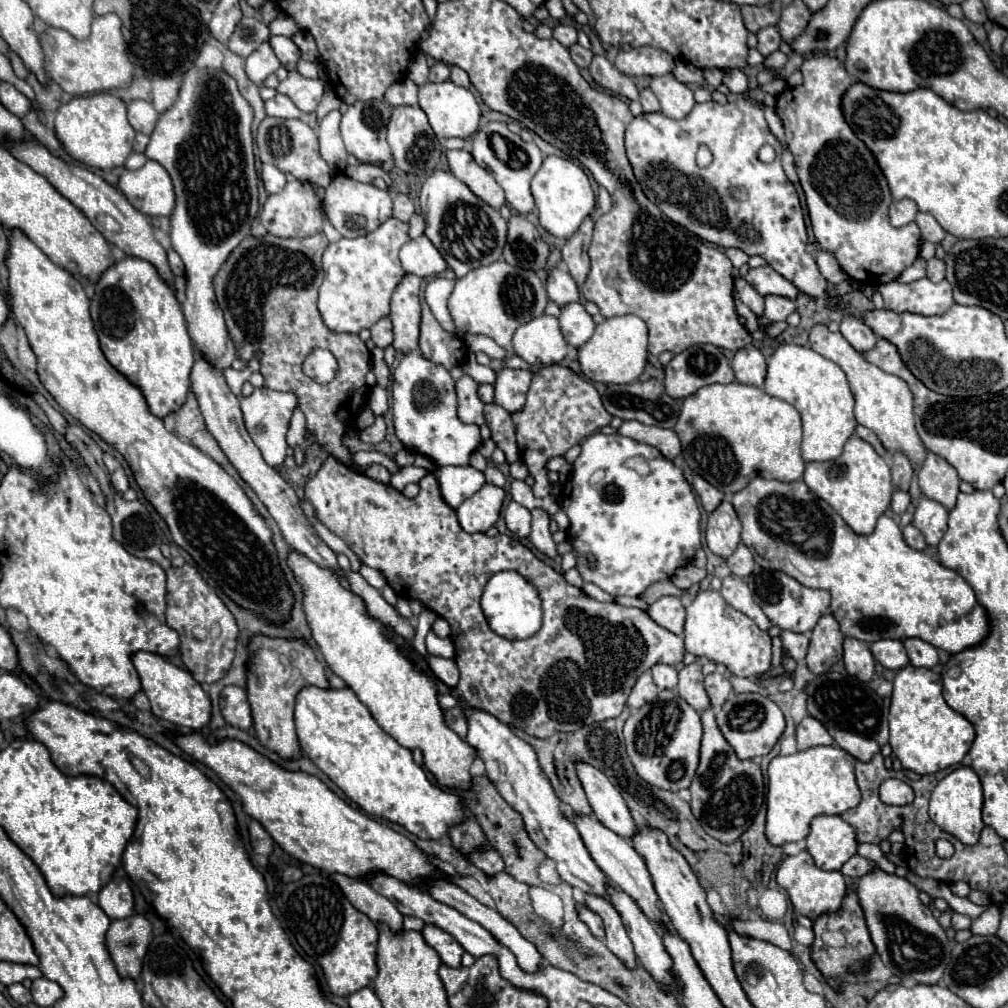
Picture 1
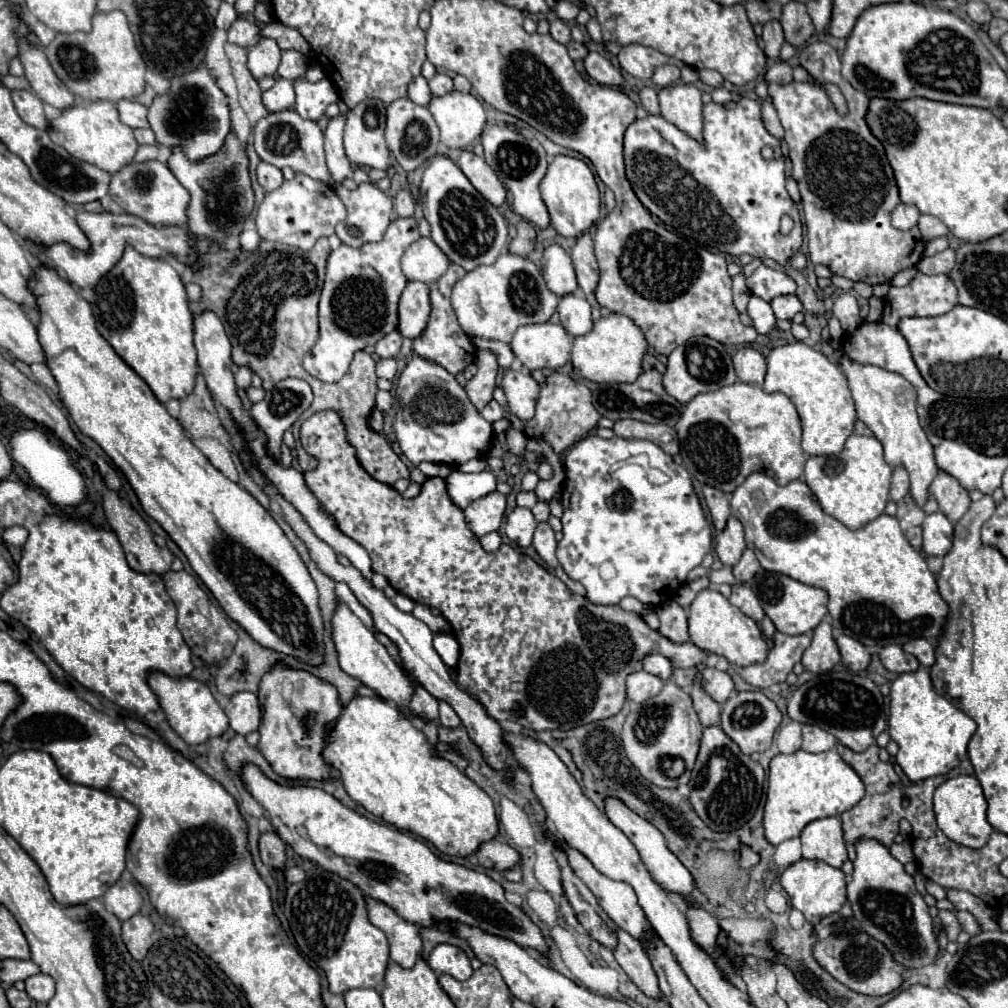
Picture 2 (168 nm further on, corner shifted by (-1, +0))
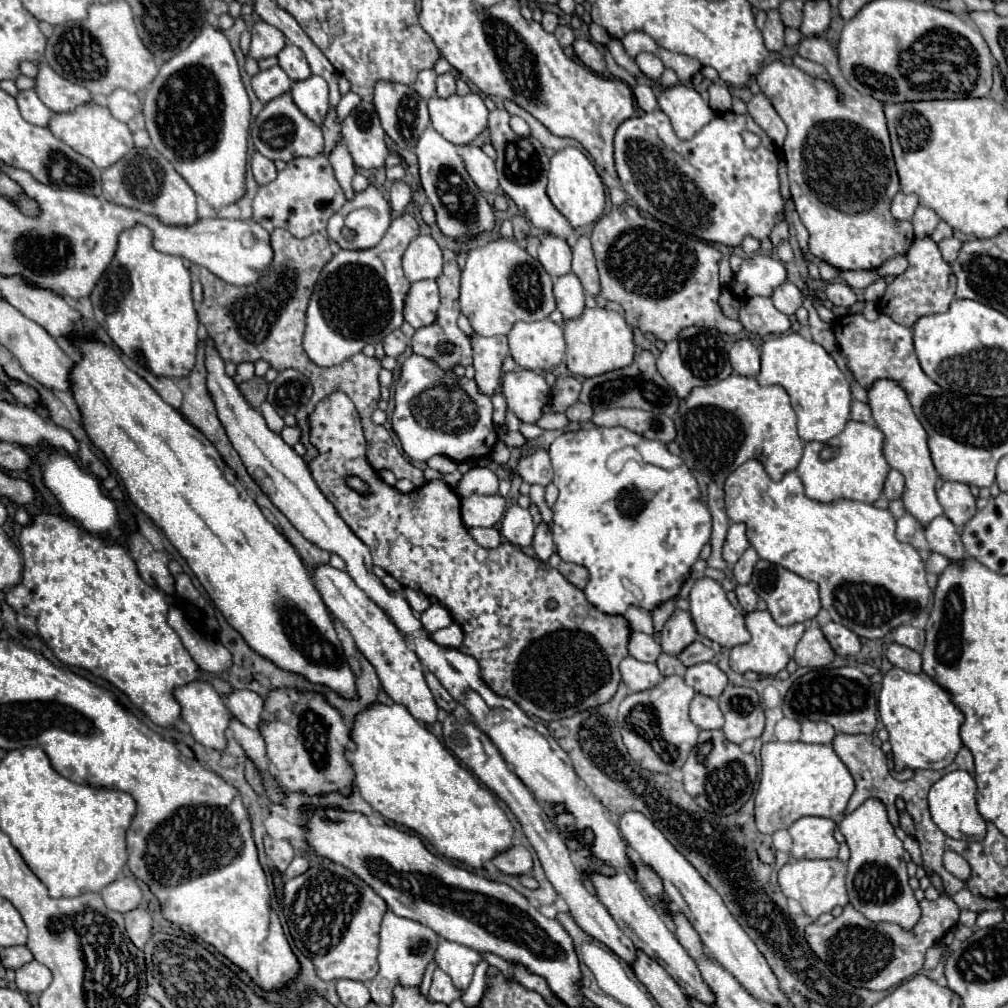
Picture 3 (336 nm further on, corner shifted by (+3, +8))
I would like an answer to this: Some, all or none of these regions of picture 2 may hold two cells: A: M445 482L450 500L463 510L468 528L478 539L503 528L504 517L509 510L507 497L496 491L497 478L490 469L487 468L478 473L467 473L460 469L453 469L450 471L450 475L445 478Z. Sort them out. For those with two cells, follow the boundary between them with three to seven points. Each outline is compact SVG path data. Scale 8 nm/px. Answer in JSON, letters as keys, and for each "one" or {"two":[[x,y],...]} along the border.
{"A":{"two":[[495,491],[490,491],[474,499],[463,510]]}}

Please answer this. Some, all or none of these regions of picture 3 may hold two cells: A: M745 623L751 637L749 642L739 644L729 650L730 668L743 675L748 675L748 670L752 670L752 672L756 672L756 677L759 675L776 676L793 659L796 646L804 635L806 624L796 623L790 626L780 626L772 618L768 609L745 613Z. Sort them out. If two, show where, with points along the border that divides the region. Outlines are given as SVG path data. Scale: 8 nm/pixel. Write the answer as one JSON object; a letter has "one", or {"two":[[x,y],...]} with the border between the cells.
{"A":"one"}

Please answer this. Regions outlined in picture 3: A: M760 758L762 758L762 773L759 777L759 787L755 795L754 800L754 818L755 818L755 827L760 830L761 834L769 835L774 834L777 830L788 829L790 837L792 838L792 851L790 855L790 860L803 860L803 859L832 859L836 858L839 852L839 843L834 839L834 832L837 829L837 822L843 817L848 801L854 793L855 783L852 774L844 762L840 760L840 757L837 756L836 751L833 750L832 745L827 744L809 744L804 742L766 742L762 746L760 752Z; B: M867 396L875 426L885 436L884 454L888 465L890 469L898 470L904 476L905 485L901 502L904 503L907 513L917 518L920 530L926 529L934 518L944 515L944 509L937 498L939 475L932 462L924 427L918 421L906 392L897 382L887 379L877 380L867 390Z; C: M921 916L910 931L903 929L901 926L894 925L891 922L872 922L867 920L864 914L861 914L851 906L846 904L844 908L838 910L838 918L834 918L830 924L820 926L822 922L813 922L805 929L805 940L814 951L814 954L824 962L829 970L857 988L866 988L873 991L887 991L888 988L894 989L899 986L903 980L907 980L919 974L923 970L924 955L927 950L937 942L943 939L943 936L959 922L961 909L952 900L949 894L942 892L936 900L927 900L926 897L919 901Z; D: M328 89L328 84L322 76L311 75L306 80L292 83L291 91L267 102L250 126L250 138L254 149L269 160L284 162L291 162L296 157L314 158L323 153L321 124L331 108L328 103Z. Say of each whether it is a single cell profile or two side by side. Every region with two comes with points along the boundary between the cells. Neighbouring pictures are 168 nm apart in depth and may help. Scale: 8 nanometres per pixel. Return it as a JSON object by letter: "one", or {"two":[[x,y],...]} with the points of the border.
{"A":{"two":[[836,822],[829,817],[803,815],[786,828]]},"B":"one","C":"one","D":{"two":[[291,91],[291,97],[295,105],[309,119],[320,126]]}}

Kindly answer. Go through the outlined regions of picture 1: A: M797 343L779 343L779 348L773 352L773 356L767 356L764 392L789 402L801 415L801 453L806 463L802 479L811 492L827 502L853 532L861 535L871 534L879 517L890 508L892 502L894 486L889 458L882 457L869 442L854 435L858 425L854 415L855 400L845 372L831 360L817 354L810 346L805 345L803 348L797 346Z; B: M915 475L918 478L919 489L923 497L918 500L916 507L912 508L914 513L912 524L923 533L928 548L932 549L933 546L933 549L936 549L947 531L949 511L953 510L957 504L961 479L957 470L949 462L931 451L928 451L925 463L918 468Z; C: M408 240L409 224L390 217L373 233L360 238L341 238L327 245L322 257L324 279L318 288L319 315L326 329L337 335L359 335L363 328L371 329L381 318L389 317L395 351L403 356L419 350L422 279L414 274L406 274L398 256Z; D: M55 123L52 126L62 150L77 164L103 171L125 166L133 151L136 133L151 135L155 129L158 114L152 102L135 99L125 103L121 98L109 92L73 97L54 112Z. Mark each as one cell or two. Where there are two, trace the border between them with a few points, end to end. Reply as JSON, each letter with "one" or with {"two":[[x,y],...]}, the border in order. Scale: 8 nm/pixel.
{"A":{"two":[[853,435],[846,440],[842,451],[836,457],[829,460],[808,461],[806,463]]},"B":{"two":[[923,496],[938,501],[948,511]]},"C":{"two":[[406,274],[394,287],[390,295],[389,316]]},"D":{"two":[[127,103],[126,118],[136,132]]}}

